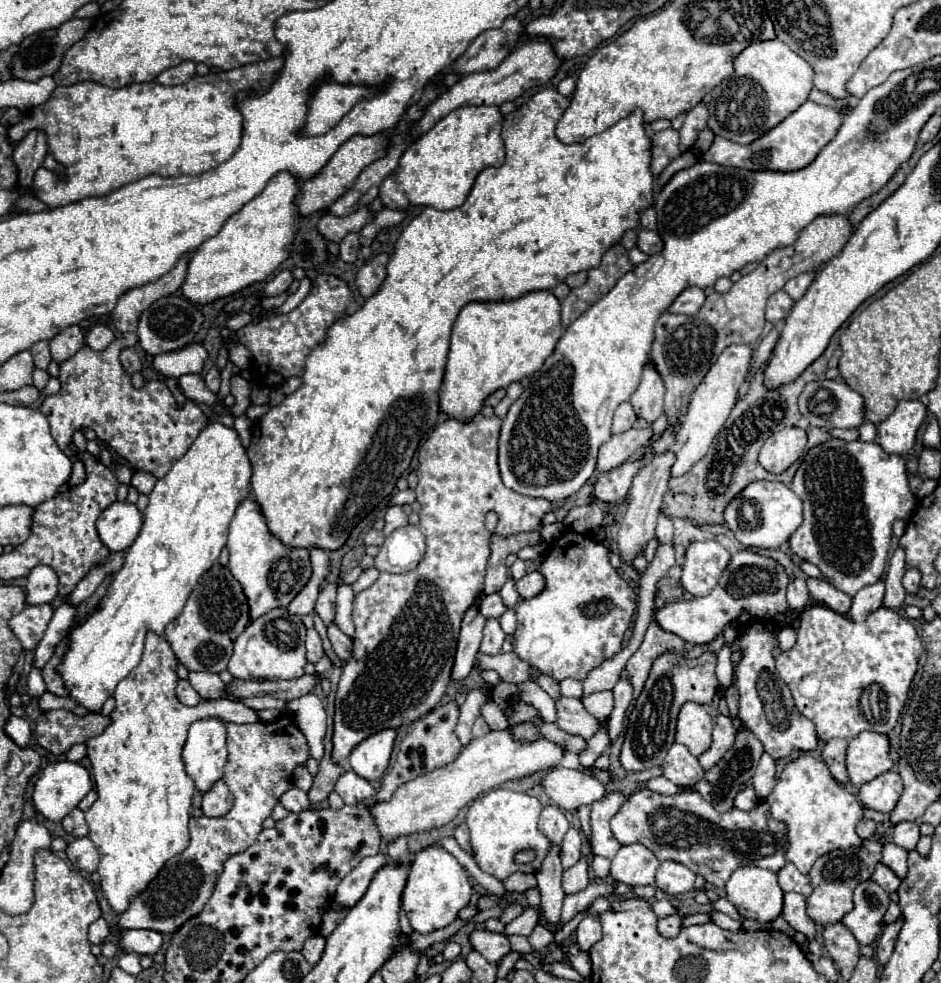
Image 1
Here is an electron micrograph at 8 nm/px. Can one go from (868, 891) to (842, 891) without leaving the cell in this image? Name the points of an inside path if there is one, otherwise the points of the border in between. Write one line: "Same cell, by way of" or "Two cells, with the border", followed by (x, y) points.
Two cells, with the border (841, 922), (842, 918), (853, 910), (853, 893), (856, 886), (860, 882), (870, 880)

